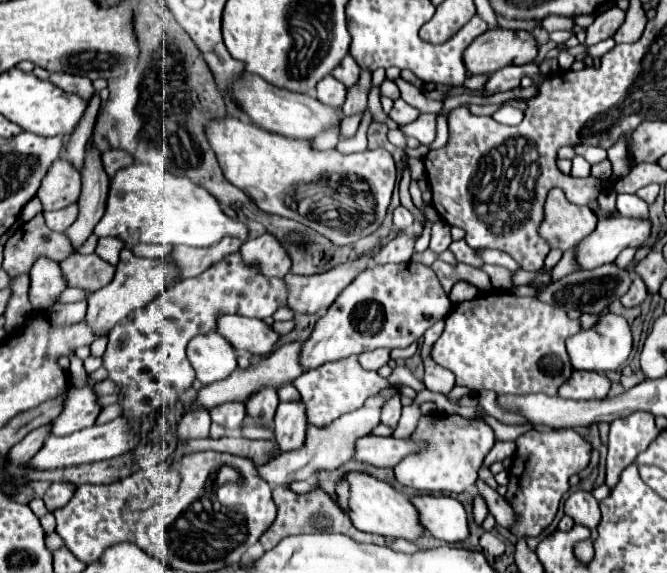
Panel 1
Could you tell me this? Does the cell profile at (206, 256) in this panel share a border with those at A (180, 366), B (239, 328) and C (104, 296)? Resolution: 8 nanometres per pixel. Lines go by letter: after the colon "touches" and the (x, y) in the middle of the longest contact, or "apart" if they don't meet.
A: touches (209, 266)
B: apart
C: touches (175, 265)

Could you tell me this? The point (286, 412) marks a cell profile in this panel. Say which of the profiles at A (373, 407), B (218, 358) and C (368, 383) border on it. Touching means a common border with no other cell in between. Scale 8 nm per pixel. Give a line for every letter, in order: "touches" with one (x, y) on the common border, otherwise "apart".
A: touches (301, 445)
B: apart
C: touches (304, 409)

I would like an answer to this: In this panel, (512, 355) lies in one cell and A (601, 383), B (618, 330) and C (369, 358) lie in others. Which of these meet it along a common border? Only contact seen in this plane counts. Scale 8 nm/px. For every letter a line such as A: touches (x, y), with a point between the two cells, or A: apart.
A: touches (563, 381)
B: touches (566, 348)
C: apart

